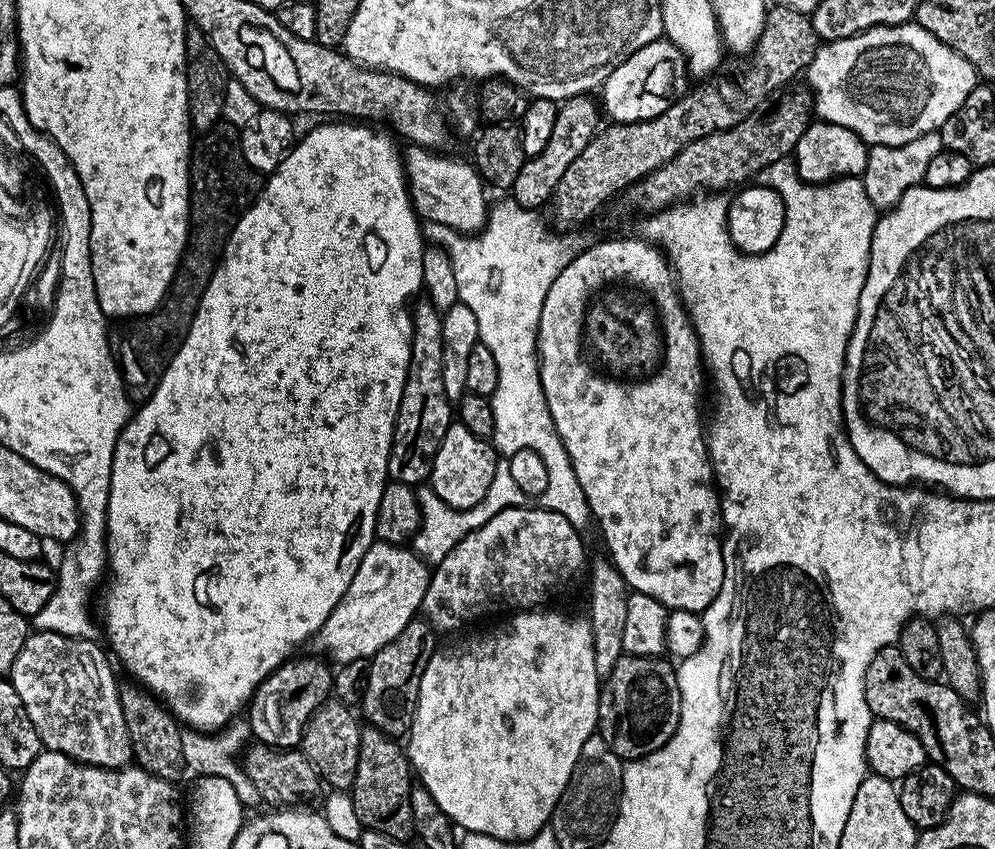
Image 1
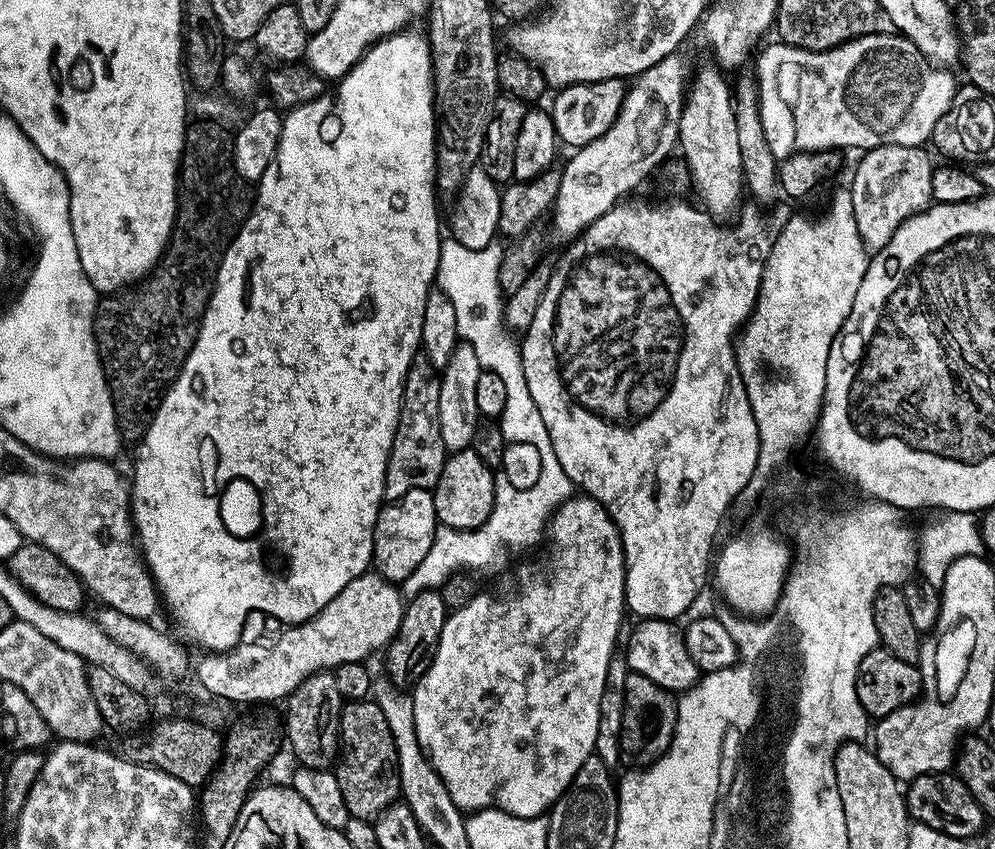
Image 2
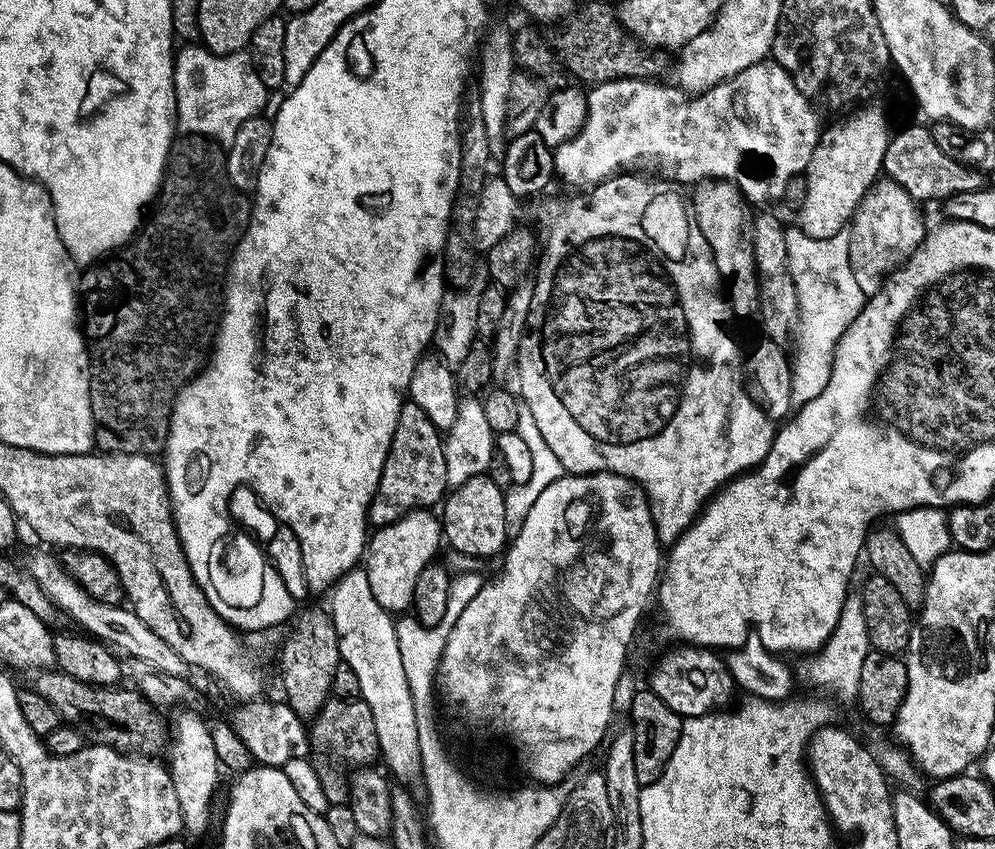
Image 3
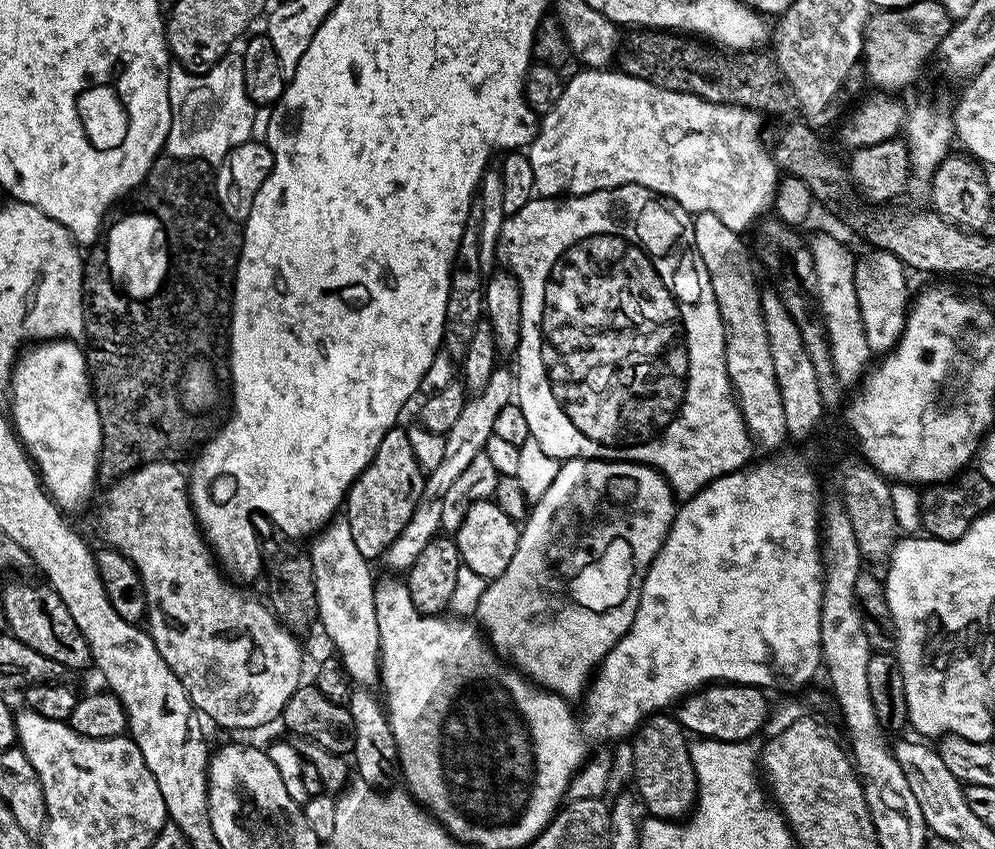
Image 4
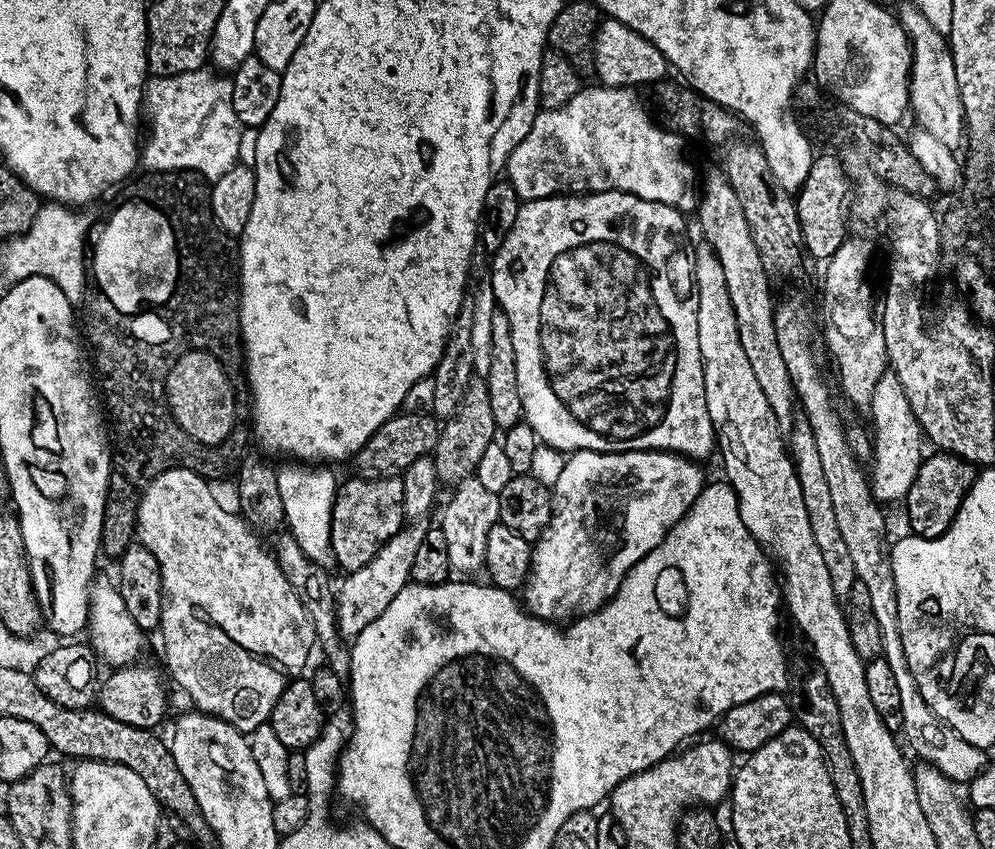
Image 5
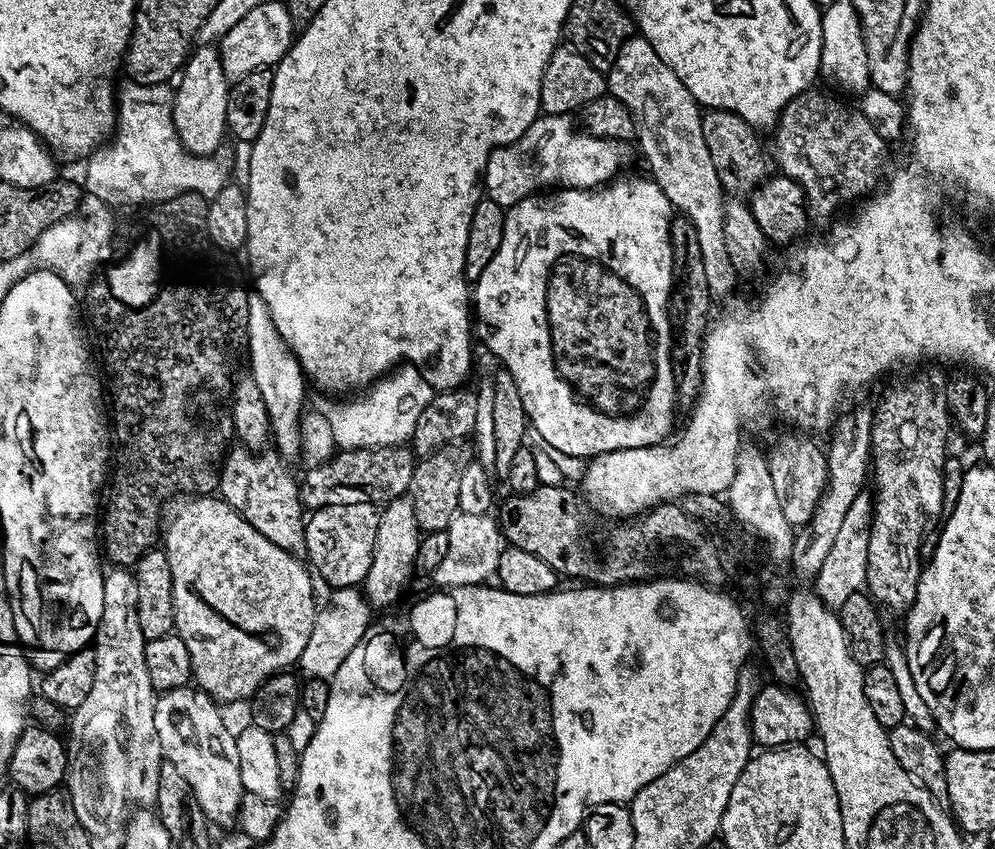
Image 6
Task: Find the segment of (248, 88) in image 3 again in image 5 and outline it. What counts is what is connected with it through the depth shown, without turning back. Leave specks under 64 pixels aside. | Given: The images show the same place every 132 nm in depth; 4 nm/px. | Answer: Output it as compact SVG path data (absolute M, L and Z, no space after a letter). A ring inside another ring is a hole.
M202 67L178 75L151 77L145 83L144 112L147 117L152 116L152 134L145 137L141 147L143 169L193 171L215 182L236 165L241 157L244 128L232 108L232 81L218 75L213 69Z

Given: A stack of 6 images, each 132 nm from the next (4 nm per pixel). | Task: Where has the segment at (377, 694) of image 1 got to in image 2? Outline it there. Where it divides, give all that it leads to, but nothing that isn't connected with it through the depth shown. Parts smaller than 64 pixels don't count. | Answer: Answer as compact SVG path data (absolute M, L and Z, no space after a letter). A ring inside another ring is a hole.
M424 589L415 595L413 600L404 605L400 629L396 637L388 643L382 656L382 668L387 679L391 680L397 688L408 690L424 675L428 669L428 662L434 658L436 647L442 634L442 626L448 621L448 603L437 589Z

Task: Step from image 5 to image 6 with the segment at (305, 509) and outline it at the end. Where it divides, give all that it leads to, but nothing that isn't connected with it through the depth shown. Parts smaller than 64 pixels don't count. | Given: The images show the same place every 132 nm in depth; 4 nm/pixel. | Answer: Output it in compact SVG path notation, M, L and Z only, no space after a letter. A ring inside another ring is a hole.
M255 294L249 295L248 298L247 352L248 360L252 363L250 375L254 378L254 382L258 382L258 390L262 390L262 402L266 402L266 410L270 414L275 451L285 458L296 455L299 457L302 452L301 421L302 413L305 411L306 377L304 371L300 369L299 362L293 356L292 349L278 334L264 300Z

